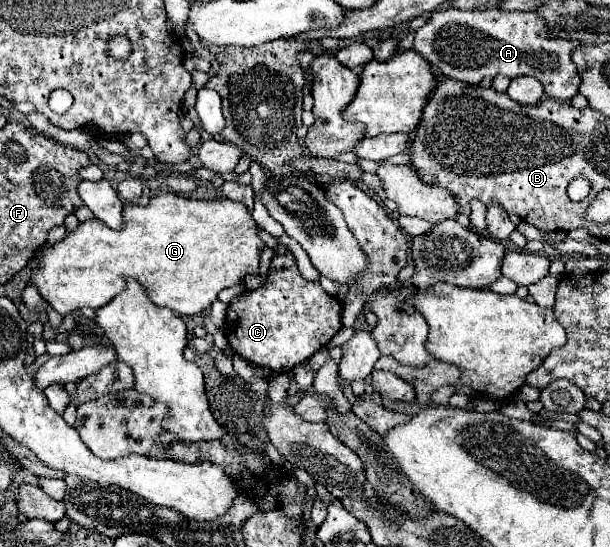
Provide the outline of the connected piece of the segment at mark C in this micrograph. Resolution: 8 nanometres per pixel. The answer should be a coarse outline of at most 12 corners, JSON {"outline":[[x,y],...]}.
{"outline":[[274,255],[232,299],[224,335],[288,373],[342,327],[342,301]]}

